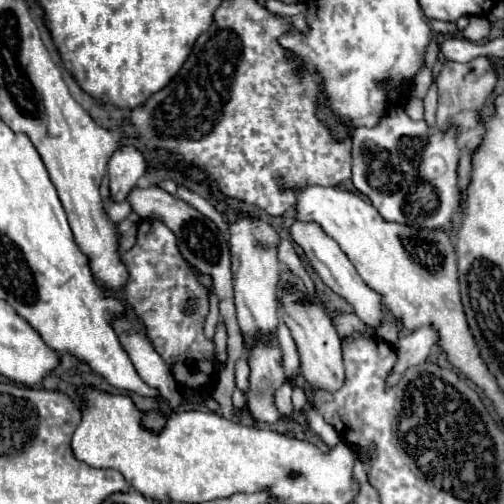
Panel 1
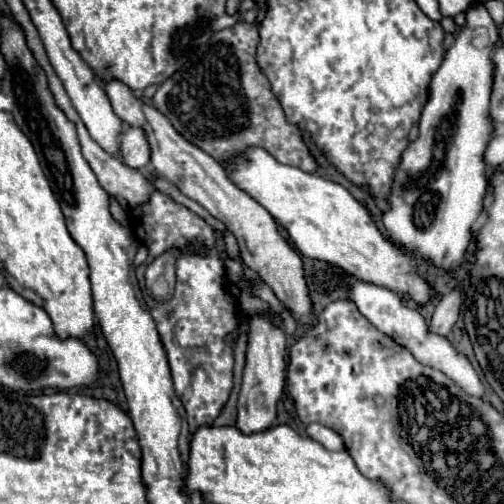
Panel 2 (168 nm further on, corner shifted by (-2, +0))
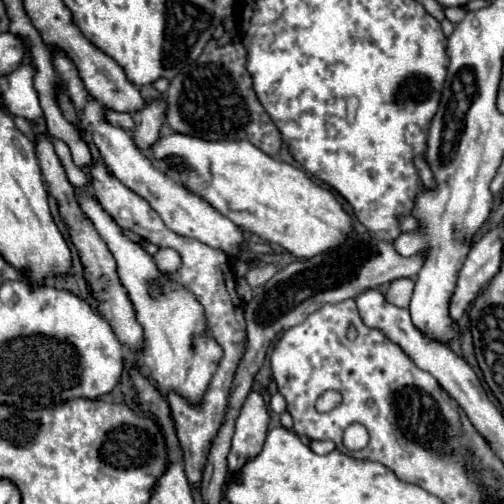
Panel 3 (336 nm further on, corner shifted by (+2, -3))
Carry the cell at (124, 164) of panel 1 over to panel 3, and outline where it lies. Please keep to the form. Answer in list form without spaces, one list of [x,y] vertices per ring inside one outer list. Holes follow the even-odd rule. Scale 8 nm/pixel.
[[[158,100],[148,104],[144,110],[132,114],[134,120],[132,140],[140,150],[152,148],[152,144],[156,144],[156,140],[162,136],[162,128],[166,124],[164,112],[166,112],[166,104]]]

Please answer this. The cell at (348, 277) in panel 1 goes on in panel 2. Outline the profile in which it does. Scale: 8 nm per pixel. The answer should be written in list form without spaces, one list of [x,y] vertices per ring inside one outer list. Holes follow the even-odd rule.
[[[354,279],[352,285],[350,285],[350,299],[356,303],[358,311],[376,329],[380,329],[384,335],[392,337],[396,343],[404,345],[416,357],[416,361],[420,361],[422,365],[430,365],[432,369],[442,371],[448,379],[452,379],[468,395],[478,397],[478,399],[486,399],[484,385],[480,383],[478,373],[470,365],[468,357],[462,355],[462,353],[458,353],[444,335],[432,333],[430,327],[428,327],[428,321],[416,309],[410,309],[410,307],[402,305],[402,297],[398,293],[394,293],[394,291],[390,291],[386,287],[378,287],[378,285],[370,285],[370,283],[364,283],[360,279]]]

